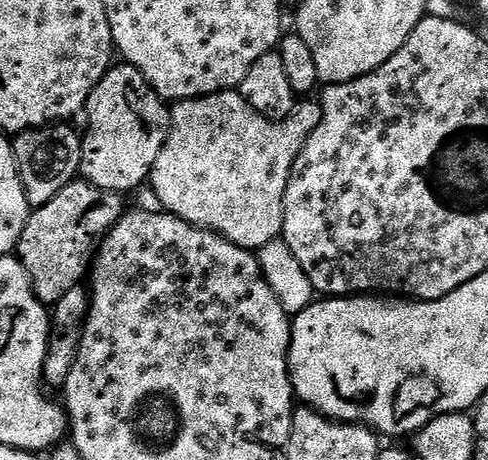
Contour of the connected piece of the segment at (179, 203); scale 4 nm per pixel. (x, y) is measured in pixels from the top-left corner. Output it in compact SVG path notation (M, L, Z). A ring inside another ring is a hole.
M239 91L215 93L214 95L206 95L198 99L177 101L171 106L170 112L172 114L172 130L169 131L166 143L154 163L150 178L150 186L152 185L157 199L160 200L159 208L163 212L181 217L186 223L196 225L200 229L208 229L212 233L221 233L226 239L230 239L230 243L234 243L243 249L259 251L266 247L266 243L277 240L284 231L284 196L286 195L288 180L290 179L290 171L294 167L294 163L298 159L306 139L310 139L314 127L318 127L318 123L322 123L322 111L320 110L319 100L301 100L294 112L289 117L284 117L281 121L271 121L268 117L263 117L258 111L254 111L254 107L250 107L250 103Z

